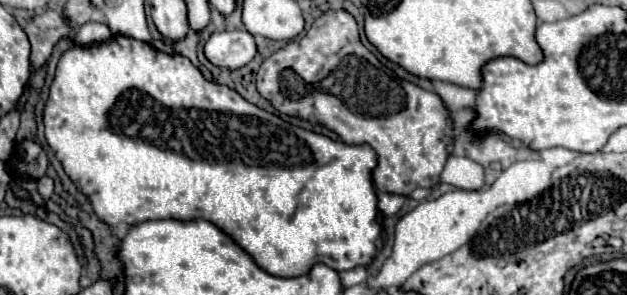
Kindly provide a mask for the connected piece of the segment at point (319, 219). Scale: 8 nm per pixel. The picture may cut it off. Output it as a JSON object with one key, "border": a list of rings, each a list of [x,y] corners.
{"border":[[[113,35],[109,41],[97,45],[73,45],[61,55],[57,63],[55,79],[49,87],[49,99],[43,107],[43,125],[45,141],[55,151],[55,157],[61,161],[65,173],[75,185],[79,185],[81,193],[87,195],[95,215],[109,225],[137,225],[151,219],[205,219],[217,225],[225,235],[233,237],[233,241],[237,241],[237,245],[241,245],[241,249],[245,249],[253,261],[261,265],[261,269],[277,277],[305,275],[315,263],[325,263],[335,271],[347,271],[359,265],[369,265],[375,257],[375,239],[381,235],[381,225],[375,219],[377,195],[371,183],[371,169],[377,165],[375,151],[369,145],[347,145],[343,141],[333,141],[325,135],[295,127],[281,117],[249,103],[235,89],[207,81],[203,73],[183,55],[167,55],[157,51],[151,43],[125,35]]]}

